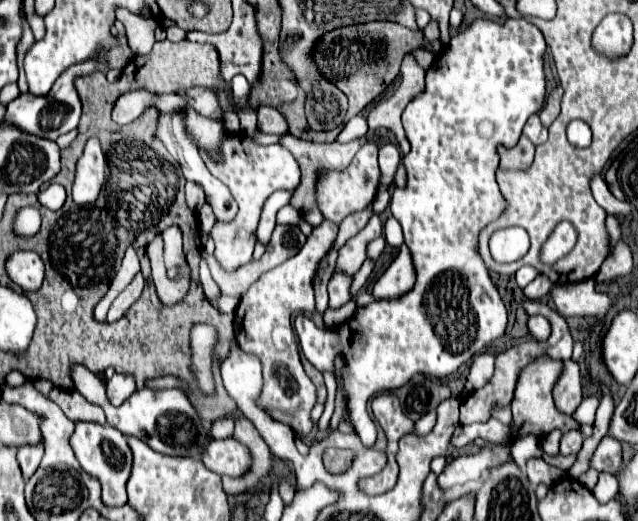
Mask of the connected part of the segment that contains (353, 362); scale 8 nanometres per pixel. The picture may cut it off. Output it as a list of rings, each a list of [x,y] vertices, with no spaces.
[[[506,17],[502,23],[476,19],[466,31],[460,31],[450,39],[450,47],[438,55],[426,71],[426,89],[408,103],[402,115],[412,149],[402,159],[402,165],[406,167],[406,187],[394,189],[390,211],[402,225],[406,245],[414,259],[416,283],[412,291],[400,295],[398,299],[382,299],[358,307],[354,317],[336,327],[318,327],[312,317],[304,313],[300,313],[294,321],[302,353],[318,371],[336,373],[334,359],[338,355],[342,357],[342,387],[350,423],[366,447],[372,447],[376,441],[376,425],[368,413],[368,401],[374,393],[394,391],[406,385],[406,381],[410,381],[416,373],[444,379],[458,371],[460,365],[464,365],[480,349],[498,339],[506,329],[506,305],[492,283],[482,257],[476,253],[476,247],[480,229],[506,209],[496,183],[496,169],[500,163],[496,149],[498,145],[512,149],[520,139],[528,117],[544,106],[544,51],[546,41],[542,31],[526,19]]]

